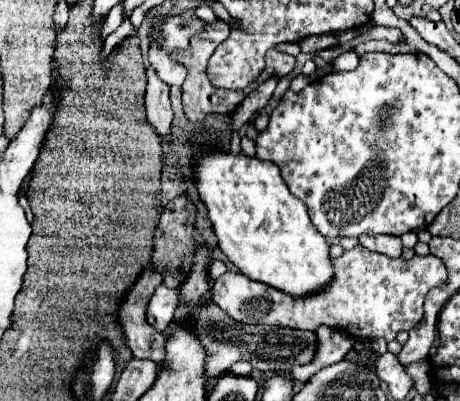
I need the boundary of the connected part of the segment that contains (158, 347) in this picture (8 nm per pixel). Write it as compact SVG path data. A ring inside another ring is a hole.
M143 273L119 309L119 321L125 329L127 345L133 351L135 359L151 359L155 363L163 363L165 359L165 337L155 331L145 319L147 301L155 287L161 283L161 273Z

